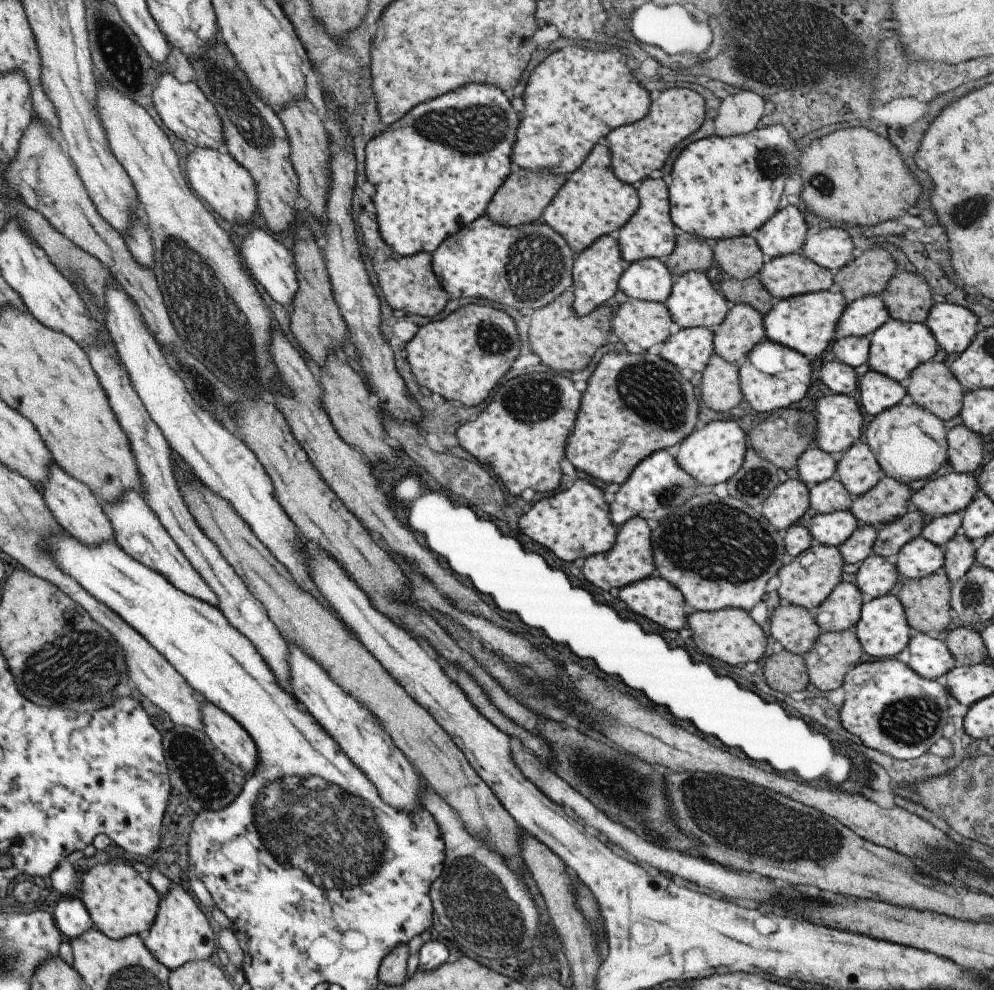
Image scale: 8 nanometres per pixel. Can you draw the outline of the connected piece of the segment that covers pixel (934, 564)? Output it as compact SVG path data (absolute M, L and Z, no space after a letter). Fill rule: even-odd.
M920 536L908 542L893 557L903 580L914 580L941 572L944 566L944 548Z

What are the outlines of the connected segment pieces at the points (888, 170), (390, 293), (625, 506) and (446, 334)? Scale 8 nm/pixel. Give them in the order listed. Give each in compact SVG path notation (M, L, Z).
M866 127L836 130L814 140L800 154L796 172L802 178L800 198L818 218L828 222L876 226L898 218L920 196L920 186L912 180L896 146Z
M362 210L358 216L358 224L362 230L364 244L367 246L368 256L378 275L380 288L382 288L390 308L404 310L406 313L420 314L426 318L434 318L440 314L448 303L449 294L434 274L432 256L428 252L418 252L418 254L412 254L408 257L396 254L380 236L377 214Z
M665 450L654 452L648 458L644 458L632 470L628 480L621 484L620 490L614 496L614 502L609 504L610 518L618 528L634 517L660 522L680 506L684 506L684 502L688 502L692 496L696 496L694 490L698 485L700 484L697 484L690 474L684 472L684 468L678 466L676 458L670 453Z
M469 303L443 320L421 326L398 353L408 360L427 394L436 392L445 400L460 400L471 410L488 398L492 388L512 368L522 346L518 336L517 324L505 311Z

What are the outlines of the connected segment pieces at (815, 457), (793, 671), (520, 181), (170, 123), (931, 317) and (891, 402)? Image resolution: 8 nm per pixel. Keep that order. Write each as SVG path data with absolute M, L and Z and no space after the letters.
M808 448L798 458L797 468L800 480L807 486L815 485L836 477L837 457L820 450Z
M786 649L768 658L764 675L770 688L784 694L810 689L811 683L803 656L792 654Z
M512 164L512 171L508 178L504 179L504 184L492 196L492 200L485 210L486 215L488 218L492 218L492 222L502 224L502 226L520 226L535 222L558 194L560 188L564 186L567 177L548 172L532 172Z
M163 73L158 78L158 86L152 92L152 102L154 102L156 112L158 112L156 117L178 138L186 140L186 142L194 142L194 146L200 148L227 152L222 120L220 120L214 104L208 100L205 92L202 92L194 81L182 84L172 73Z
M942 300L934 303L924 323L932 330L940 349L948 354L962 354L978 334L978 316L972 310Z
M872 370L860 378L857 388L860 390L860 404L868 418L907 400L905 384Z

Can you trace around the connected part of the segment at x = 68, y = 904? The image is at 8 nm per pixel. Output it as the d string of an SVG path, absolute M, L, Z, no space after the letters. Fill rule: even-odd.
M62 897L56 903L53 917L59 931L71 939L93 927L91 916L79 897Z

